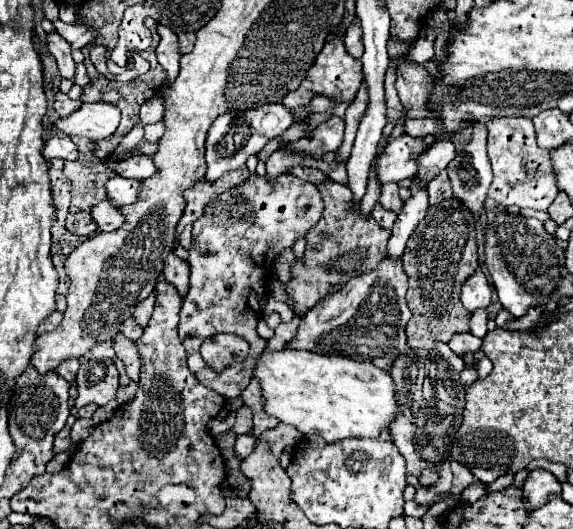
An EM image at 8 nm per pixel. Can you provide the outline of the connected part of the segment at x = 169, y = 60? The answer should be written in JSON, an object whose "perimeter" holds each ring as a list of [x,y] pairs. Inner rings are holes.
{"perimeter":[[[161,24],[157,26],[157,32],[159,32],[161,40],[159,40],[157,48],[155,48],[155,54],[157,54],[157,62],[167,72],[167,82],[165,84],[169,84],[179,74],[179,58],[181,58],[181,54],[179,54],[177,34],[171,28],[161,26]]]}

